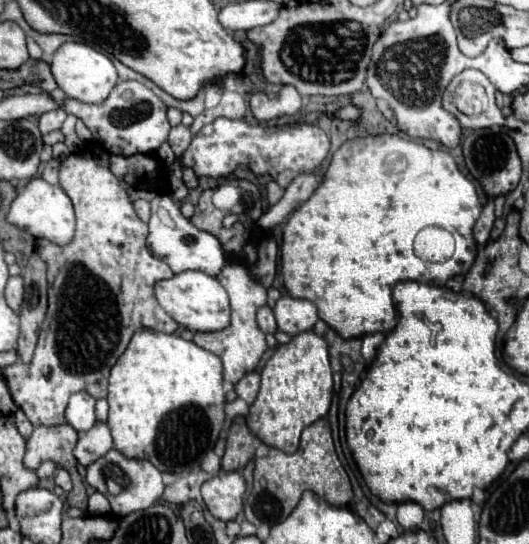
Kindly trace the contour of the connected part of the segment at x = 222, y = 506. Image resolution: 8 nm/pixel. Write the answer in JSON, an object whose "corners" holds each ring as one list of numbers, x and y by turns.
{"corners":[[220,472,202,484,202,498,210,514,218,520,234,520,242,510,246,482,240,472]]}

